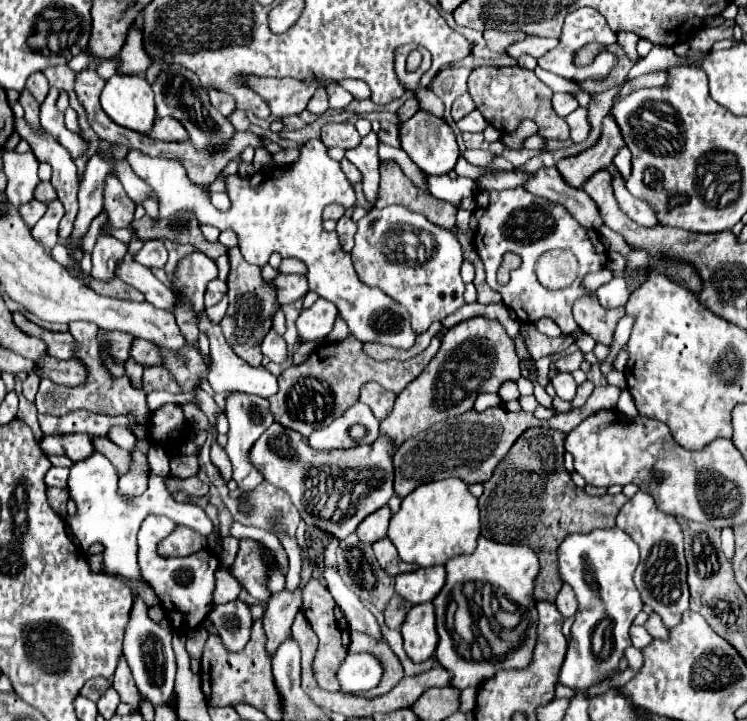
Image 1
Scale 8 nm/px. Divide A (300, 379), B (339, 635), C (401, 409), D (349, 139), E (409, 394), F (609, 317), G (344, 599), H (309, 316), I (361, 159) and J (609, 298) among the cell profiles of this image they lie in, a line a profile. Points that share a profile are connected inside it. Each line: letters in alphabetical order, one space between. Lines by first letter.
A
B
C E
D
F
G
H
I
J

